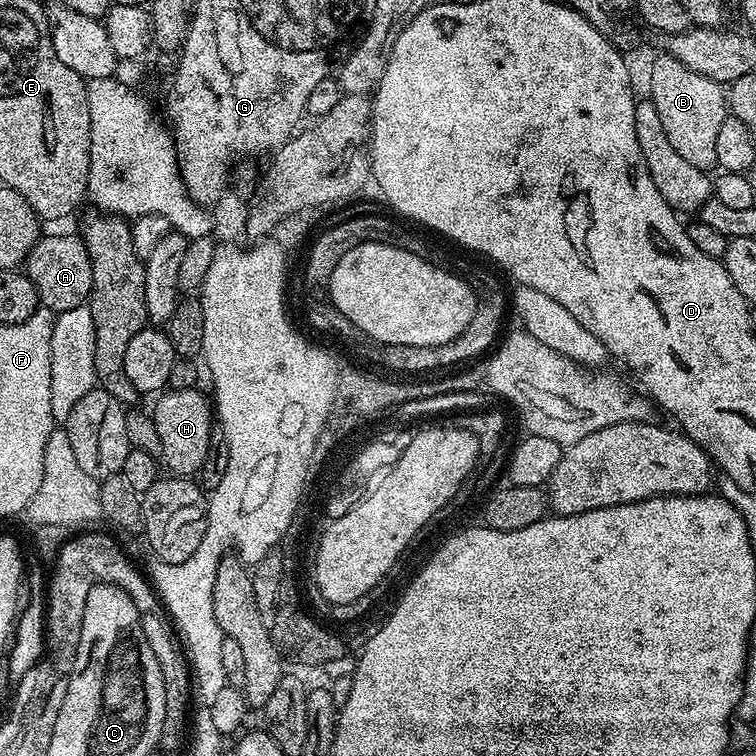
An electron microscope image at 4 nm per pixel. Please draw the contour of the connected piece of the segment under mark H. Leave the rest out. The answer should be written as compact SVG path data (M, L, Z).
M187 388L165 391L157 400L160 401L157 402L156 409L151 409L150 415L158 430L158 442L162 444L160 456L163 467L169 473L185 478L199 473L214 429L214 408L209 397L207 400L200 390Z

